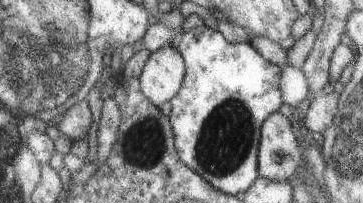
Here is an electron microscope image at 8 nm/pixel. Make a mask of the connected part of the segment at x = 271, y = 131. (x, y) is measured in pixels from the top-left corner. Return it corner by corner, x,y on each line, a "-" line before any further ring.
280,112
272,114
263,125
259,151
260,177
289,181
299,170
303,150
298,144
290,118

